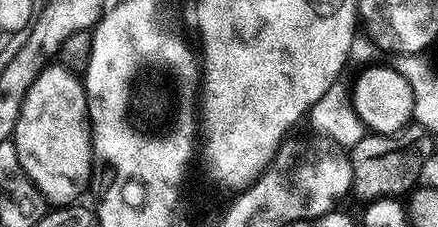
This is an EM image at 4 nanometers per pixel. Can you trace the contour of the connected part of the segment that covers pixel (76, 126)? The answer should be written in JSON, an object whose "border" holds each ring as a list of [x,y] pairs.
{"border":[[[49,63],[30,83],[16,120],[18,159],[45,202],[56,207],[73,204],[94,177],[94,146],[84,89],[83,80],[72,70]]]}

